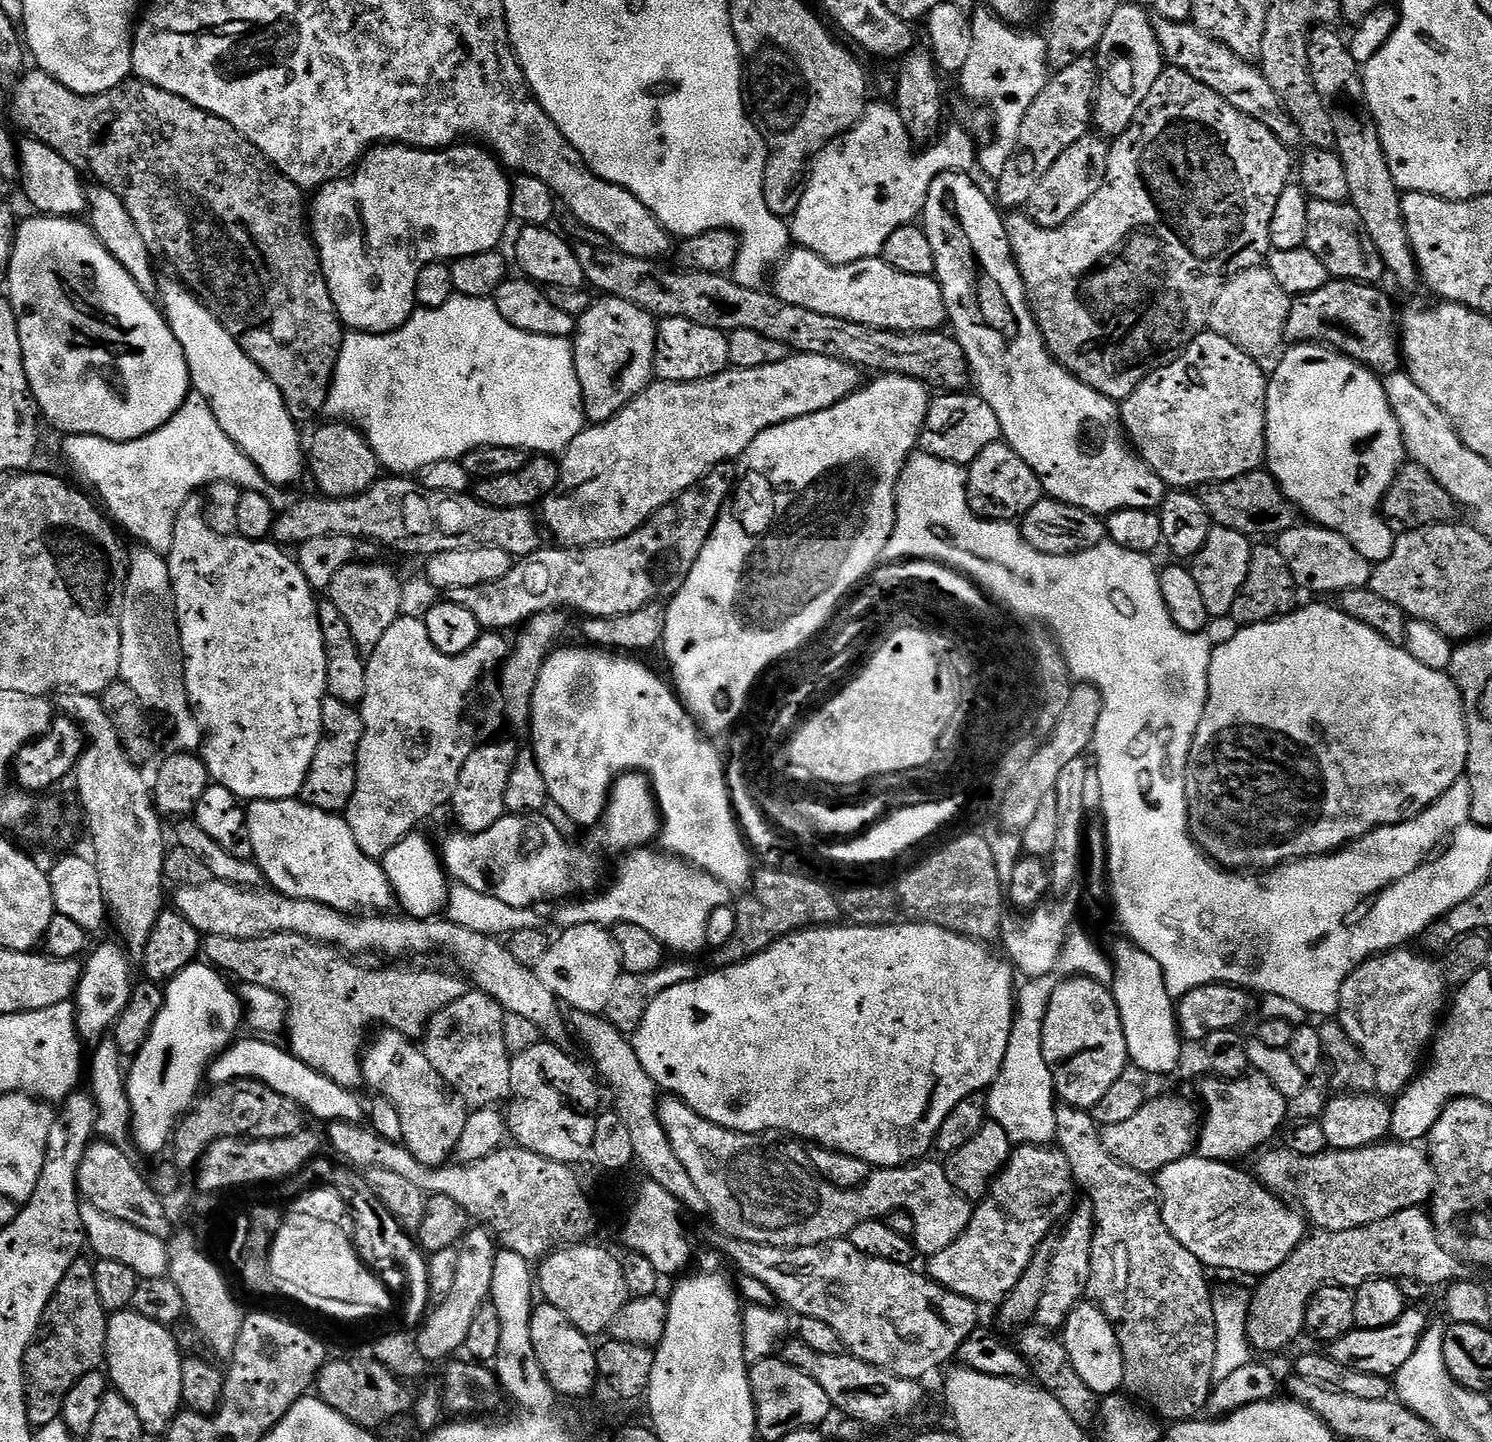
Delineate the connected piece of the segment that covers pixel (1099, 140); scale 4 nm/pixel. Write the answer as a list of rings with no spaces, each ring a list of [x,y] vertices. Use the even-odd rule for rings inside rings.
[[[1089,134],[1078,138],[1074,146],[1062,150],[1062,154],[1058,154],[1058,162],[1054,162],[1054,166],[1050,166],[1046,174],[1042,174],[1042,182],[1038,182],[1034,194],[1030,194],[1026,215],[1038,226],[1057,228],[1074,214],[1078,214],[1078,210],[1082,210],[1082,206],[1086,206],[1086,202],[1090,202],[1090,198],[1098,194],[1106,178],[1109,147],[1109,141],[1105,137]]]

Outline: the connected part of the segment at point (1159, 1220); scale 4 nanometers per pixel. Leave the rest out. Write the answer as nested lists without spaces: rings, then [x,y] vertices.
[[[1057,1103],[1054,1114],[1054,1134],[1056,1135],[1054,1144],[1062,1154],[1066,1154],[1066,1162],[1070,1164],[1070,1174],[1073,1185],[1085,1192],[1087,1203],[1091,1204],[1096,1215],[1096,1233],[1092,1243],[1092,1253],[1090,1254],[1090,1282],[1088,1283],[1087,1299],[1096,1307],[1101,1308],[1104,1316],[1112,1324],[1112,1329],[1116,1335],[1116,1347],[1118,1349],[1118,1360],[1122,1365],[1123,1391],[1131,1399],[1139,1402],[1145,1409],[1151,1410],[1161,1421],[1183,1422],[1197,1419],[1205,1411],[1207,1400],[1211,1397],[1214,1385],[1214,1354],[1216,1353],[1216,1323],[1214,1322],[1214,1306],[1212,1305],[1213,1289],[1208,1289],[1208,1276],[1206,1267],[1182,1246],[1163,1221],[1161,1205],[1157,1199],[1156,1181],[1147,1172],[1130,1170],[1130,1166],[1122,1166],[1122,1162],[1114,1162],[1110,1154],[1106,1154],[1106,1148],[1102,1146],[1100,1137],[1100,1125],[1092,1117],[1091,1111],[1081,1110],[1065,1104]]]

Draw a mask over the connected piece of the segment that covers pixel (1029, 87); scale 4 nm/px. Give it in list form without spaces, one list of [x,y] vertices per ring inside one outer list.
[[[978,6],[971,13],[971,46],[969,57],[960,73],[958,80],[963,92],[972,100],[972,102],[984,103],[990,111],[993,118],[993,131],[997,136],[990,144],[984,145],[977,153],[977,165],[980,170],[990,177],[990,180],[1000,179],[1006,163],[1010,160],[1010,154],[1013,153],[1018,132],[1021,130],[1021,124],[1030,110],[1031,103],[1038,98],[1050,79],[1050,65],[1048,63],[1048,42],[1043,36],[1022,36],[1016,32],[1007,21],[1003,21],[997,14],[986,6]]]

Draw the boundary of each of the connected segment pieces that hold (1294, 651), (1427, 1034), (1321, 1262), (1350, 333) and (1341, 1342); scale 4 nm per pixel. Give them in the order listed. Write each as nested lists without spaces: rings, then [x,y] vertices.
[[[1328,604],[1300,606],[1269,624],[1250,624],[1236,631],[1240,632],[1212,649],[1208,700],[1186,762],[1188,831],[1204,855],[1215,864],[1229,870],[1271,870],[1294,860],[1331,854],[1376,828],[1414,819],[1464,776],[1468,757],[1468,722],[1464,718],[1464,698],[1447,671],[1439,672],[1430,670],[1430,666],[1422,666],[1422,662],[1415,660],[1404,647],[1391,644],[1370,630],[1370,626]]]
[[[1407,947],[1393,948],[1390,952],[1382,952],[1379,956],[1365,960],[1354,969],[1350,978],[1346,978],[1340,991],[1338,1023],[1346,1030],[1354,1046],[1362,1050],[1366,1062],[1370,1062],[1376,1079],[1376,1092],[1385,1098],[1399,1096],[1412,1083],[1417,1075],[1418,1065],[1438,1031],[1442,1013],[1446,1008],[1446,996],[1444,1000],[1446,981],[1441,965],[1437,961],[1435,964],[1432,961],[1435,959],[1419,951],[1418,953],[1408,951]]]
[[[1420,1206],[1390,1214],[1390,1218],[1382,1218],[1382,1222],[1370,1222],[1354,1230],[1316,1230],[1313,1233],[1313,1236],[1312,1233],[1305,1235],[1304,1241],[1286,1262],[1282,1262],[1282,1266],[1278,1266],[1278,1270],[1259,1277],[1257,1284],[1260,1285],[1256,1293],[1251,1293],[1246,1330],[1248,1343],[1257,1353],[1280,1352],[1302,1336],[1306,1306],[1319,1288],[1338,1286],[1359,1290],[1371,1280],[1400,1276],[1436,1288],[1439,1284],[1447,1286],[1469,1275],[1469,1265],[1451,1247],[1440,1245],[1441,1233],[1436,1221]]]
[[[1330,278],[1322,290],[1295,297],[1284,320],[1282,336],[1292,346],[1323,344],[1325,348],[1349,356],[1357,364],[1372,369],[1381,377],[1401,371],[1402,368],[1398,308],[1396,312],[1391,298],[1380,286],[1362,284],[1359,280]]]
[[[1408,1306],[1405,1307],[1404,1313],[1399,1318],[1390,1322],[1390,1326],[1353,1328],[1350,1334],[1327,1345],[1326,1354],[1331,1360],[1347,1368],[1395,1378],[1398,1370],[1402,1370],[1402,1366],[1406,1366],[1406,1361],[1413,1356],[1414,1350],[1418,1350],[1418,1342],[1422,1338],[1425,1327],[1423,1310]]]

